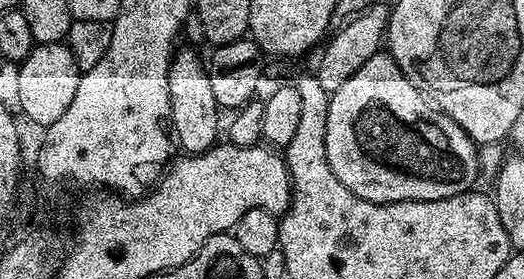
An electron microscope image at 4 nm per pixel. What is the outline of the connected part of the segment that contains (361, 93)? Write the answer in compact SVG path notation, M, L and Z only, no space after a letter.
M389 52L374 54L356 76L344 80L344 84L331 93L326 155L332 172L336 172L336 180L369 202L444 200L473 191L474 181L480 178L479 143L472 141L456 120L443 114L421 90L414 87Z

